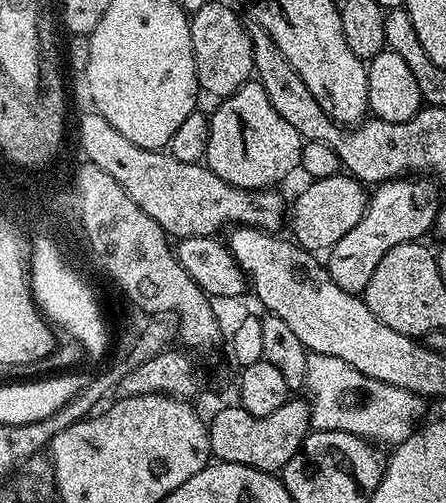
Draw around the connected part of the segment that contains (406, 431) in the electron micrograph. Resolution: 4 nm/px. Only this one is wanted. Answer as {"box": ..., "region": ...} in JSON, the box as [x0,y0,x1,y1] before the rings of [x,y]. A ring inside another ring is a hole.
{"box":[305,353,428,448],"region":[[[308,353],[305,390],[311,393],[312,430],[349,432],[358,438],[366,438],[368,442],[387,445],[387,448],[404,442],[422,423],[428,408],[424,395],[373,380],[373,376],[357,372],[357,368],[345,364],[345,360],[324,354]]]}

